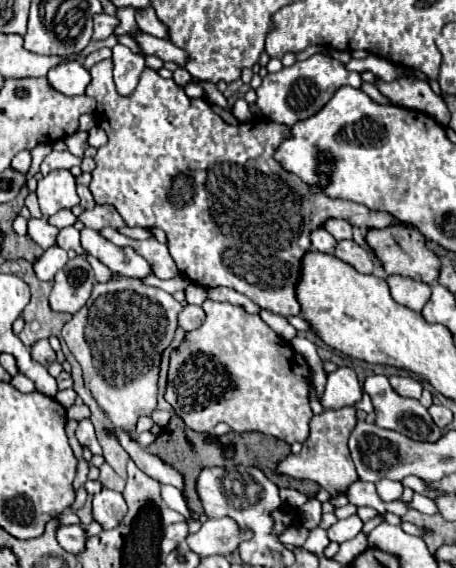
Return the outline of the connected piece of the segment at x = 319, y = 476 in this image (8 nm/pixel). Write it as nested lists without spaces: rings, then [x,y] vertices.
[[[345,406],[339,410],[325,410],[317,416],[313,416],[309,422],[311,434],[303,442],[301,454],[285,458],[285,462],[281,464],[283,472],[279,472],[279,474],[317,482],[331,496],[345,494],[349,490],[349,486],[359,480],[355,464],[353,464],[353,460],[349,456],[349,448],[347,448],[347,438],[351,434],[351,430],[355,428],[355,424],[357,424],[357,416],[355,416],[355,408],[351,408],[351,406]]]

